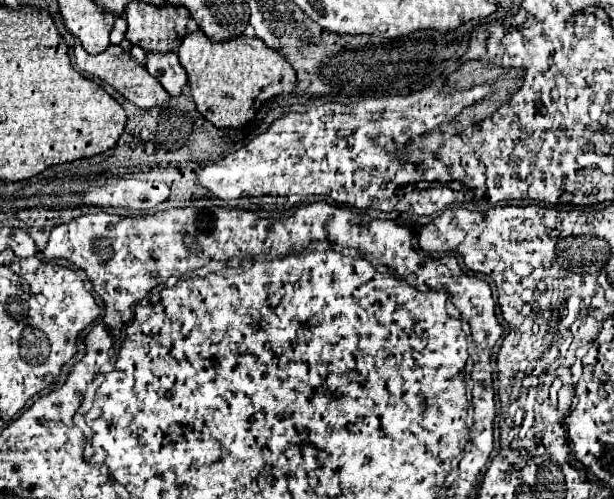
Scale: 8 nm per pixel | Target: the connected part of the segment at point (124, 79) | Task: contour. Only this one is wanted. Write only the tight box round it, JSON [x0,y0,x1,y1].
[75,45,169,109]

